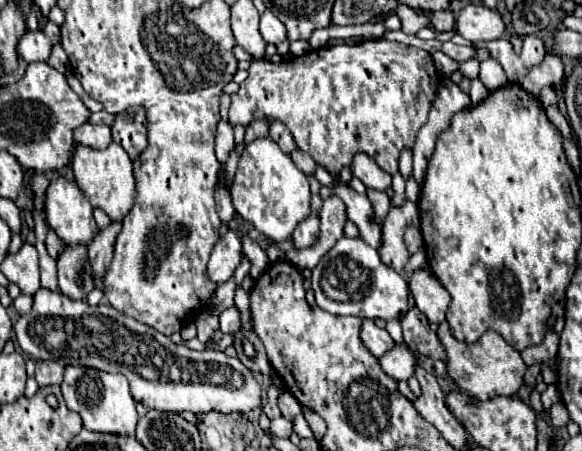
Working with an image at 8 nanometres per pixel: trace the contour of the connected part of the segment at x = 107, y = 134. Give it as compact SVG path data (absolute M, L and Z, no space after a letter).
M84 122L82 126L78 126L74 130L74 140L78 144L84 144L84 146L90 146L90 148L96 148L96 150L102 150L102 148L106 148L112 142L112 132L104 124Z

